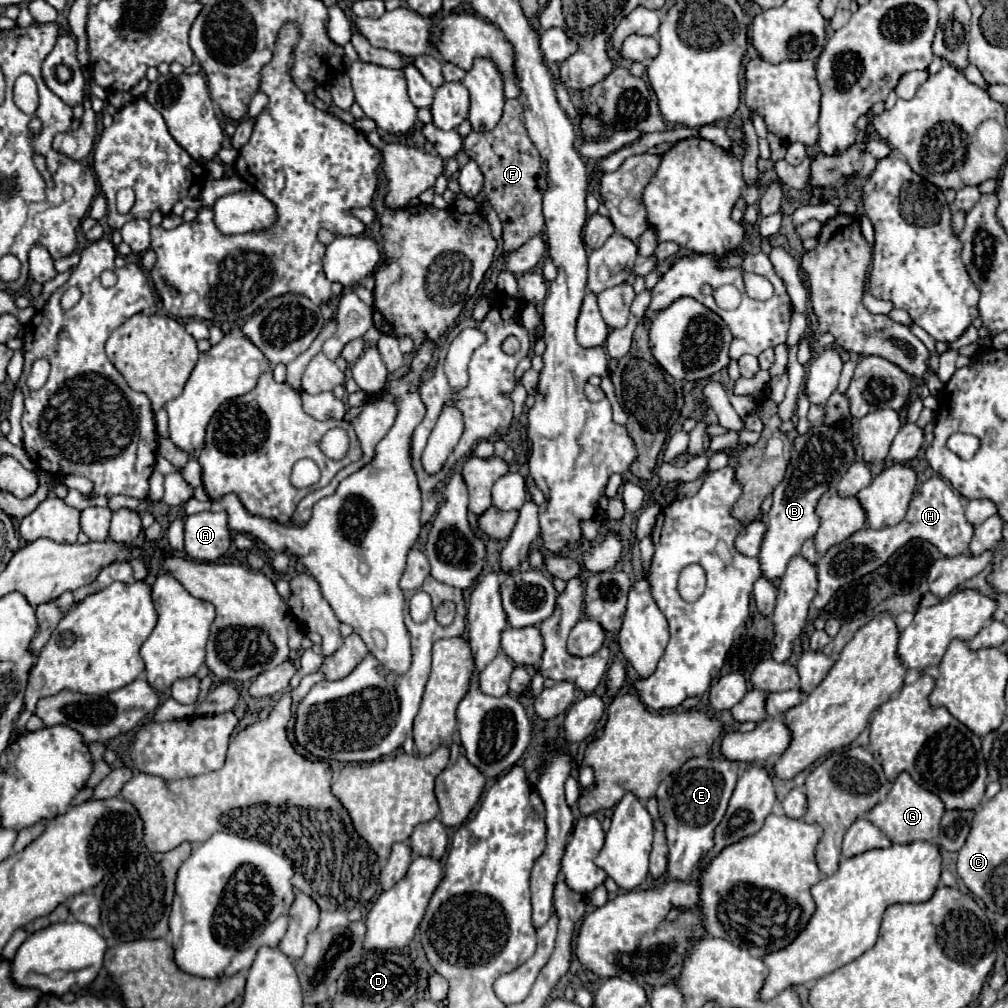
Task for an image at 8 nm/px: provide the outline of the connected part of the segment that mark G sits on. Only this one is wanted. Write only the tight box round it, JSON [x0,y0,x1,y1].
[866,773,946,843]

